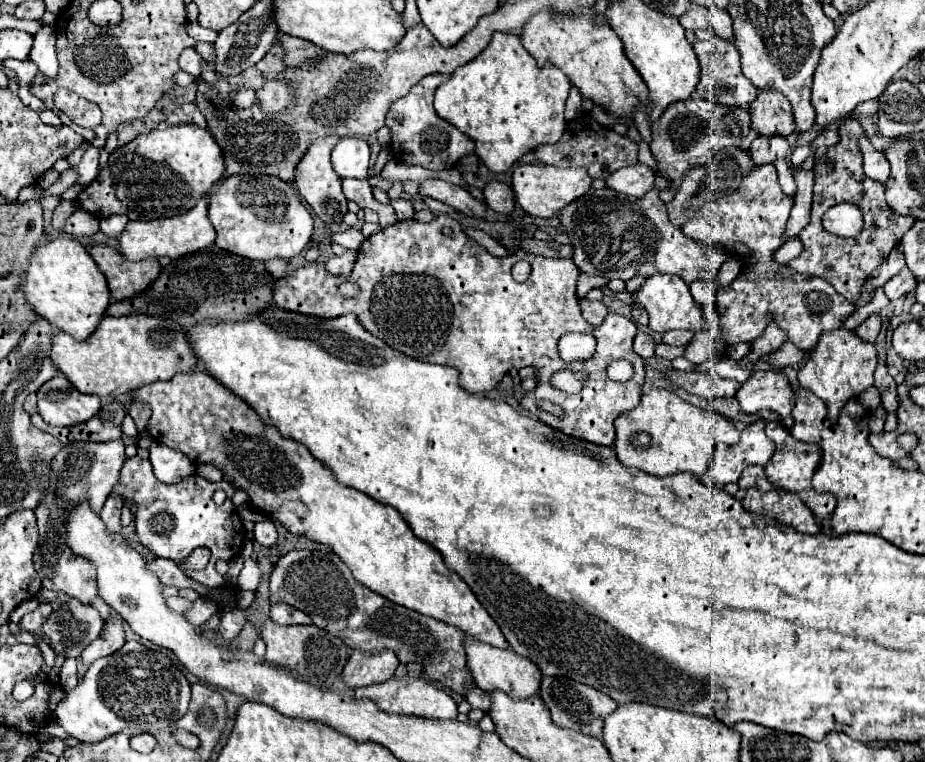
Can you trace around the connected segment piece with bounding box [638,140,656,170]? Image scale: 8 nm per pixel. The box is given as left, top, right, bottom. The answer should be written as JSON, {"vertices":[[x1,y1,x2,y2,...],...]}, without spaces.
{"vertices":[[642,140,642,142,638,142,638,160,640,162,644,162,644,164,650,164,650,168,652,170,656,170,656,162,654,162,654,158,652,158,652,154,650,154,650,148,648,148,648,144]]}

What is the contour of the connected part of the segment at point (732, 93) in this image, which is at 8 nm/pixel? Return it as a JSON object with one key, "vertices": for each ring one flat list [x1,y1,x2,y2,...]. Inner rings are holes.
{"vertices":[[712,36,710,40,696,40,694,50,696,50,700,66,702,66,700,82,696,86,698,98,704,98,704,100,716,102,716,104,724,104,724,106,746,106,748,102,752,102,756,98,758,90,740,72,740,54,732,42]]}

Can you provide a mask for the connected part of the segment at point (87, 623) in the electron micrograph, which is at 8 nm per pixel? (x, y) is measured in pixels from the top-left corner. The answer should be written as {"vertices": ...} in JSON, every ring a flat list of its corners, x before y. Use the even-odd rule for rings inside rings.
{"vertices":[[60,594,52,604,52,614,42,624,50,648,64,658,78,658,84,646,100,636,104,620,92,606,80,606,66,594]]}

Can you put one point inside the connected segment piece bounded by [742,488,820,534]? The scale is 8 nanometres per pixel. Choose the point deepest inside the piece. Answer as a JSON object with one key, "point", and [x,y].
{"point":[786,507]}

